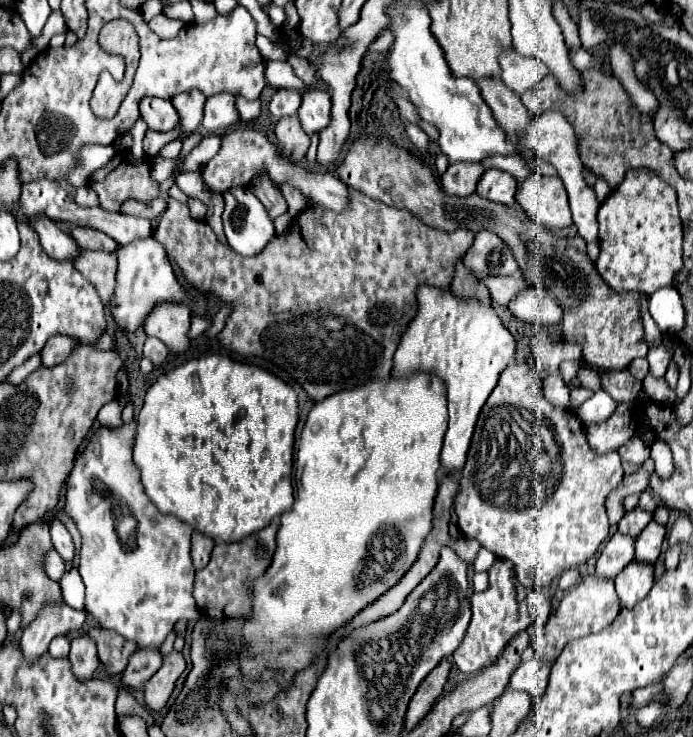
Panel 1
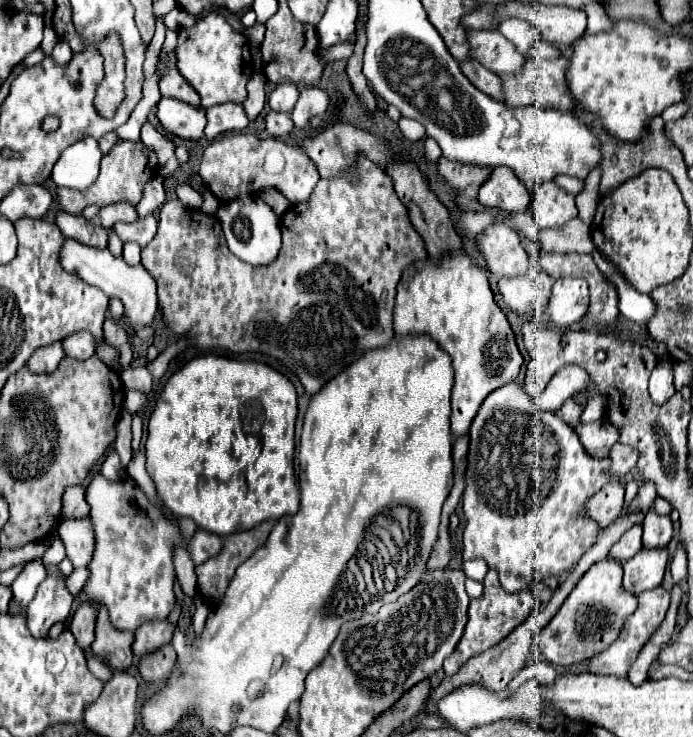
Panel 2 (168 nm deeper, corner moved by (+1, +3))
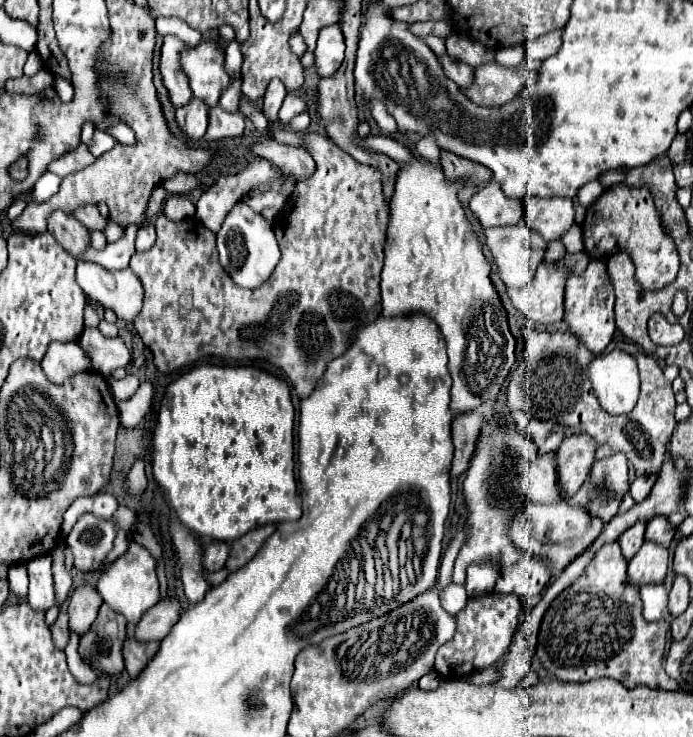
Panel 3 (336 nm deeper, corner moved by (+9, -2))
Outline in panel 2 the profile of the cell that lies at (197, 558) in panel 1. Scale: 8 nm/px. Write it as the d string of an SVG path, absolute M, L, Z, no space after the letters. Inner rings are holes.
M200 528L196 530L194 538L188 544L188 552L196 566L204 564L208 558L218 556L220 550L222 550L222 538L218 534L212 534L212 532L206 532Z

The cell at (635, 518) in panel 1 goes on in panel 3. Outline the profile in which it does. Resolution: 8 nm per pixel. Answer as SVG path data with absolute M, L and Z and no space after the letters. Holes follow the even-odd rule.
M656 475L636 477L636 479L632 481L632 485L630 485L630 493L632 493L634 501L636 501L636 503L642 503L642 501L650 495L650 489L654 487L654 483L656 483Z

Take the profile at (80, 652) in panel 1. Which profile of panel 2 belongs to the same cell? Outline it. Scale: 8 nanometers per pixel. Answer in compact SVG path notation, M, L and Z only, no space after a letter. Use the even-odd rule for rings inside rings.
M82 602L76 614L70 620L70 632L74 634L78 646L88 652L90 644L94 642L94 622L96 622L96 608L90 602Z

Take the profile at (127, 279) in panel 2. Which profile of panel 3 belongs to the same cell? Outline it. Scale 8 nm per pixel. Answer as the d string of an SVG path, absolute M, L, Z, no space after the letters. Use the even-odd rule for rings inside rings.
M78 261L78 269L76 269L76 281L80 285L80 289L86 293L86 297L94 303L100 303L104 309L112 309L118 319L126 321L126 323L134 323L134 317L140 313L142 309L142 299L144 299L144 287L140 283L140 279L130 271L130 269L122 269L122 271L108 271L102 265L94 265L94 263L86 263L86 261Z

